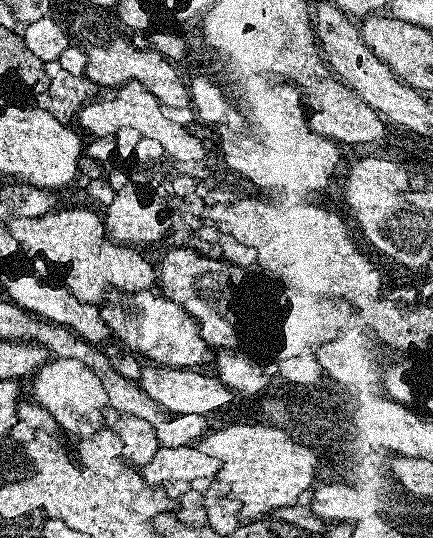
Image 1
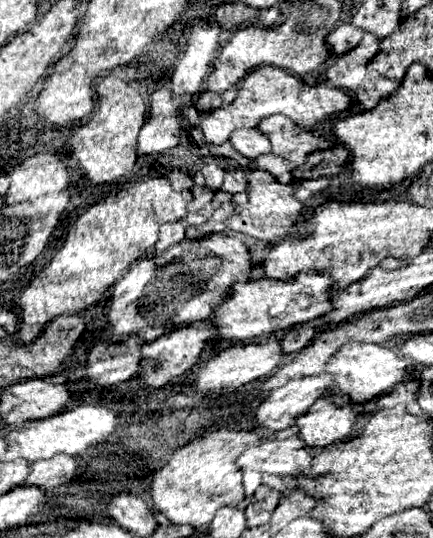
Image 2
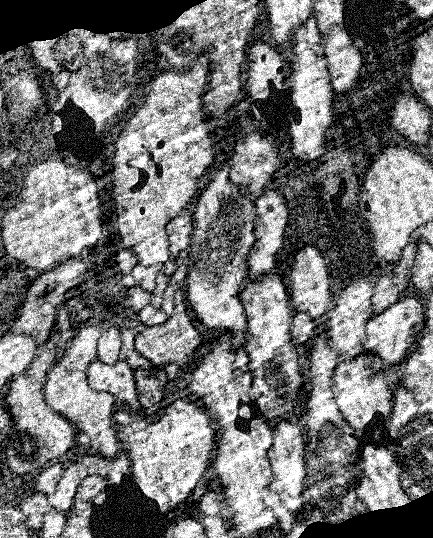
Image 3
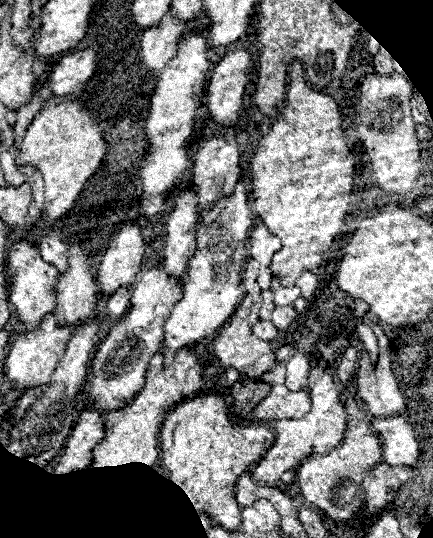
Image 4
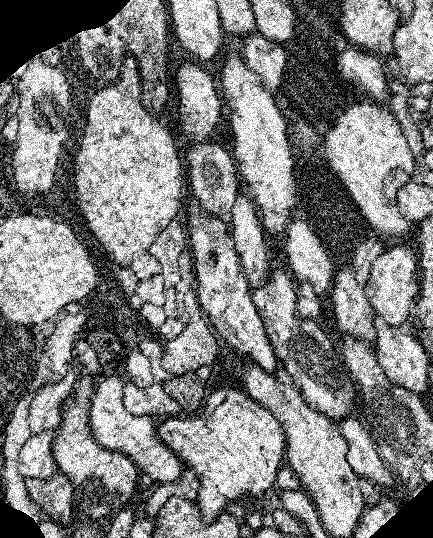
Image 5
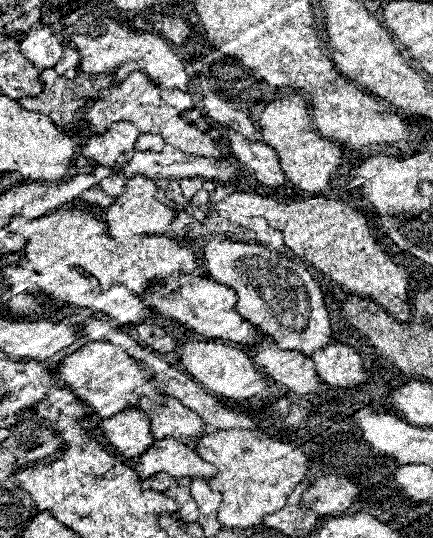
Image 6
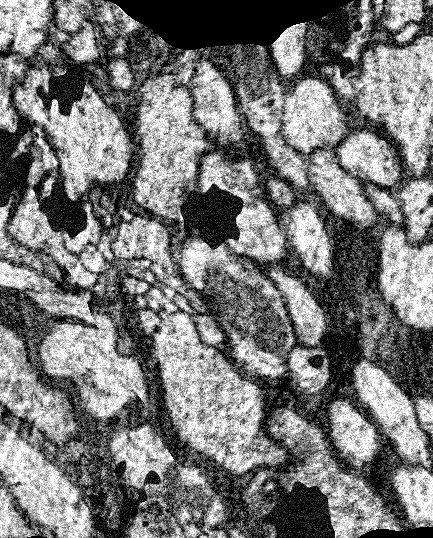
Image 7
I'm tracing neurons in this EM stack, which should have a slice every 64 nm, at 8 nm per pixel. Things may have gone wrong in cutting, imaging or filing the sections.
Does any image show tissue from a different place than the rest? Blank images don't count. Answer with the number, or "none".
none

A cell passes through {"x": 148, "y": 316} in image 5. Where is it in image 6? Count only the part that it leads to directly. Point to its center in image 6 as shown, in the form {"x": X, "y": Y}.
{"x": 190, "y": 186}

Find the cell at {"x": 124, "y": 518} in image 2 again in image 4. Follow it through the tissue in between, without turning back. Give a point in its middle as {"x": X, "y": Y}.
{"x": 73, "y": 70}

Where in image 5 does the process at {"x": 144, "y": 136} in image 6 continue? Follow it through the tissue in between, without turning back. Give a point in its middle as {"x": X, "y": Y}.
{"x": 137, "y": 364}

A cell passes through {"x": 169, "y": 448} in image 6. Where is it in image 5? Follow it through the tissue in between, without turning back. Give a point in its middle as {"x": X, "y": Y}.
{"x": 415, "y": 201}

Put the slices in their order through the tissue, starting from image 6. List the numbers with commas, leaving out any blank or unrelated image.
6, 1, 2, 7, 3, 4, 5

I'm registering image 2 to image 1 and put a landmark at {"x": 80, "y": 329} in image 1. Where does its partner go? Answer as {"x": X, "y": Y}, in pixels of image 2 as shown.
{"x": 344, "y": 317}

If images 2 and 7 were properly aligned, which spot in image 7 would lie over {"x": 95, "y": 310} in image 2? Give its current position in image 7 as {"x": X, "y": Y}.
{"x": 265, "y": 394}

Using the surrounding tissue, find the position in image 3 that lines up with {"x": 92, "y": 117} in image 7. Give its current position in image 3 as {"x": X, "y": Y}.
{"x": 177, "y": 479}

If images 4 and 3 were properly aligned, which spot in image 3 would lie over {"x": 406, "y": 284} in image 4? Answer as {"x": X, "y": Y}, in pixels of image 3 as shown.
{"x": 31, "y": 224}

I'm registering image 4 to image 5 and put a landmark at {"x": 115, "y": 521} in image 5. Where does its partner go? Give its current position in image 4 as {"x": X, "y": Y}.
{"x": 319, "y": 521}

